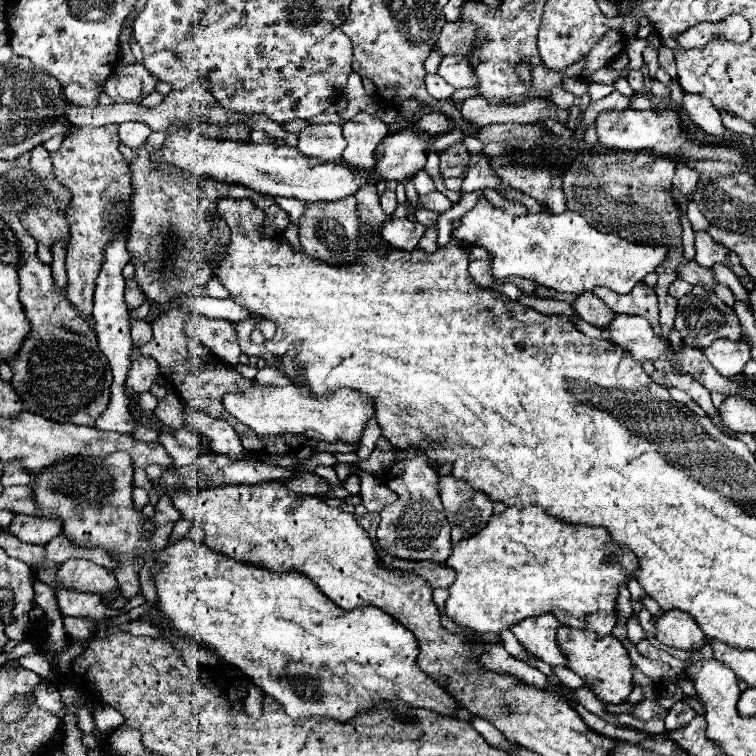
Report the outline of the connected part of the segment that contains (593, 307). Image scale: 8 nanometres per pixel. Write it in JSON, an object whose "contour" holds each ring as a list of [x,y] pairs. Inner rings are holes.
{"contour":[[[593,294],[577,296],[577,302],[573,306],[575,306],[577,314],[585,322],[589,322],[591,326],[595,326],[599,330],[607,328],[613,322],[613,318],[615,318],[615,312],[605,302],[601,302],[597,296],[593,296]]]}

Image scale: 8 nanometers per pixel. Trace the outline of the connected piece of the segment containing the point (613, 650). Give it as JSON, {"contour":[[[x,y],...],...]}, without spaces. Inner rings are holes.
{"contour":[[[559,626],[557,628],[557,644],[567,658],[567,668],[579,674],[585,680],[585,686],[591,688],[599,700],[605,704],[621,704],[633,690],[631,682],[631,658],[625,650],[625,646],[613,638],[613,636],[603,636],[599,638],[595,632],[589,630],[573,630],[569,626]]]}

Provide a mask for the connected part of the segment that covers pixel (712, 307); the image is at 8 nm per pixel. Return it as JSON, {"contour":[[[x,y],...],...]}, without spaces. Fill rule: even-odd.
{"contour":[[[697,286],[689,292],[689,296],[679,298],[675,328],[681,332],[683,342],[693,344],[695,348],[707,348],[717,338],[741,340],[741,326],[739,326],[735,312],[727,304],[717,300],[717,296],[709,296],[709,292],[705,292],[703,288],[697,288]]]}

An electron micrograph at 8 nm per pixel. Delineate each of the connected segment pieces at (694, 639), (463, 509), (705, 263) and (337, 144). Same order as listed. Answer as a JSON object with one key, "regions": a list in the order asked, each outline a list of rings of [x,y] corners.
{"regions":[[[[663,612],[661,618],[657,618],[657,636],[661,644],[677,650],[699,650],[709,640],[701,632],[701,628],[695,624],[695,620],[687,612]]],[[[453,476],[439,478],[439,492],[451,524],[451,540],[465,540],[487,526],[493,502],[483,492],[473,492],[469,484]]],[[[707,232],[695,234],[695,248],[697,256],[695,262],[703,268],[713,268],[714,264],[726,265],[738,278],[742,286],[748,291],[754,290],[755,282],[741,265],[740,259],[733,251],[729,251],[722,244],[717,244]]],[[[339,124],[307,126],[297,132],[297,150],[309,158],[309,164],[327,164],[339,162],[341,152],[345,150],[345,136]]]]}

